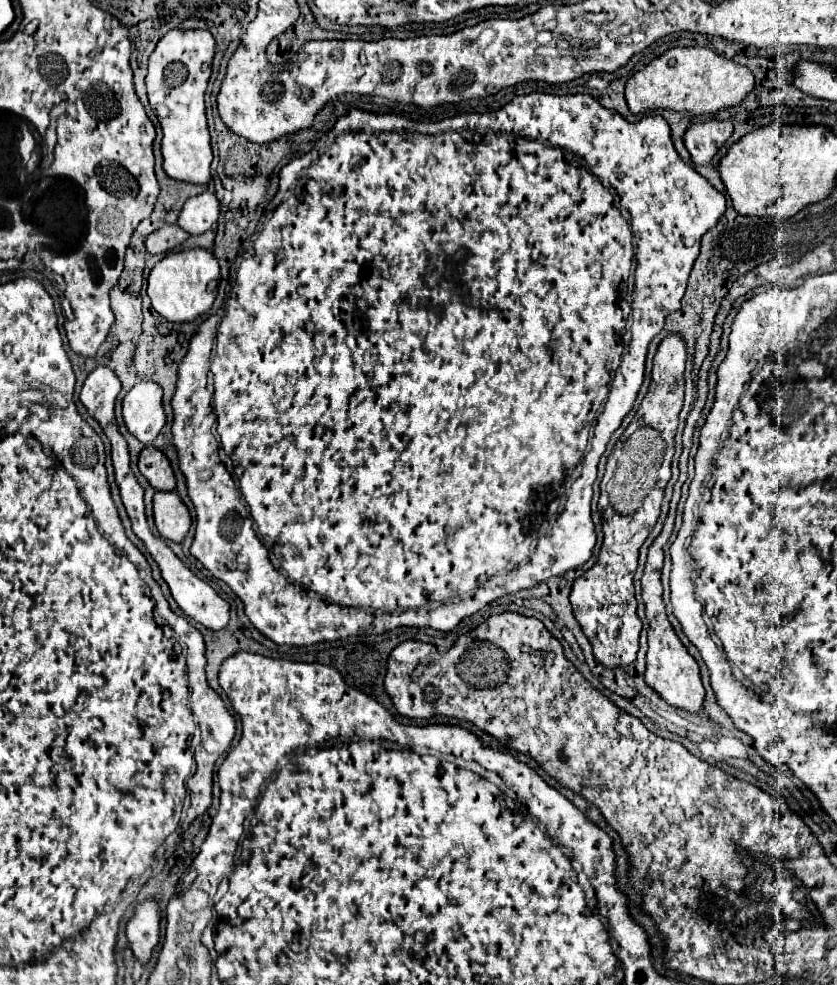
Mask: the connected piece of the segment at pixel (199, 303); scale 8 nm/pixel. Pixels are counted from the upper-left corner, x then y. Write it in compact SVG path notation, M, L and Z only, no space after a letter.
M193 248L177 254L167 254L155 264L149 276L147 294L153 308L169 322L193 322L205 314L215 302L215 290L219 286L219 264L209 250Z

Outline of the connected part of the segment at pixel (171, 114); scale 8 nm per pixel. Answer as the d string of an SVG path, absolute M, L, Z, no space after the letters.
M171 30L167 32L153 54L149 56L147 94L149 104L157 112L163 130L161 154L165 172L187 184L209 184L211 180L211 144L205 116L205 90L211 76L215 56L215 38L209 30Z

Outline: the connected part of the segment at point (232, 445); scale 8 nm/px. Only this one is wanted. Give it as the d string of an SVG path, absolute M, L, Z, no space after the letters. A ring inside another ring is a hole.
M533 92L533 94L525 94L525 95L520 95L520 96L516 96L516 97L515 97L515 98L513 98L513 100L511 100L511 101L510 101L510 102L509 102L509 103L508 103L508 104L506 104L506 105L505 105L505 106L503 106L503 107L501 107L501 108L500 108L500 109L498 109L498 110L497 110L497 111L492 111L492 112L487 112L487 113L483 113L483 114L462 114L462 115L461 115L461 116L455 116L455 117L450 117L450 118L446 118L446 119L444 119L444 120L441 120L441 121L436 121L436 122L428 122L428 123L427 123L427 122L424 122L424 121L413 121L413 120L411 120L411 119L408 119L408 118L405 118L405 117L401 117L401 116L397 116L397 115L394 115L394 114L392 114L392 113L388 113L388 114L377 114L377 113L370 113L370 112L367 112L367 111L362 111L362 110L361 110L361 109L356 109L356 108L351 108L351 109L350 109L350 110L349 110L349 111L351 111L351 112L349 112L349 114L347 114L347 116L345 116L345 118L341 118L341 120L339 120L339 122L337 122L337 124L335 124L335 126L337 126L337 128L335 128L335 130L331 130L331 132L329 132L329 136L335 136L335 132L337 132L337 136L335 136L335 138L333 138L333 142L331 142L331 144L329 144L329 146L327 146L327 142L329 142L329 136L327 136L327 138L321 138L321 140L319 140L319 142L317 142L317 146L315 146L315 148L313 148L313 152L317 152L317 156L315 156L315 160L313 160L313 153L312 153L312 151L311 151L311 152L309 152L309 153L307 153L307 154L306 154L306 155L304 155L304 156L302 156L302 157L298 157L298 158L296 158L296 159L294 159L294 160L293 160L293 161L291 161L291 162L290 162L290 163L289 163L289 164L309 164L309 168L311 168L311 166L313 166L313 172L307 172L307 170L305 170L305 172L303 172L303 174L301 174L301 180L299 180L299 184L297 184L297 188L295 188L295 190L293 190L293 194L291 194L291 196L289 196L289 198L287 198L287 200L285 200L285 202L283 202L283 204L279 204L279 206L277 206L277 210L275 210L275 214L273 214L273 216L271 216L271 220L269 220L269 222L267 222L267 224L265 224L265 228L263 228L263 232L261 232L261 234L259 234L259 238L257 238L257 240L255 240L255 242L253 242L253 246L251 246L251 250L249 250L249 252L247 252L247 254L245 254L245 256L243 256L243 260L241 260L241 264L239 264L239 270L237 270L237 278L235 278L235 284L233 284L233 288L231 288L231 290L233 290L233 294L229 294L229 300L227 300L227 308L225 308L225 316L223 316L223 320L221 320L221 324L219 324L219 322L213 322L213 320L219 320L219 318L217 318L217 316L209 316L209 318L207 318L207 322L203 322L203 324L201 324L201 328L199 328L199 330L197 330L197 334L195 334L195 336L193 336L193 338L191 338L191 344L189 344L189 350L187 350L187 354L185 354L185 358L183 358L183 360L181 360L181 364L179 364L179 380L177 380L177 390L175 390L175 396L173 396L173 400L171 400L171 404L173 404L173 414L175 414L175 422L173 422L173 444L175 444L175 448L177 448L177 452L179 452L179 466L181 466L181 472L183 472L183 474L185 474L185 478L187 478L187 492L189 492L189 498L191 498L191 502L193 502L193 506L195 506L195 512L197 512L197 526L195 526L195 540L193 540L193 546L191 546L191 554L193 554L193 556L195 556L195 558L197 558L197 560L199 560L199 562L201 562L201 564L203 564L203 566L205 566L205 568L207 568L207 570L209 570L209 572L211 572L211 574L213 574L213 576L215 576L215 578L219 578L219 580L223 580L223 582L225 582L225 584L227 584L227 586L229 586L229 588L231 588L231 590L233 590L233 592L235 592L235 594L237 594L237 596L239 596L239 598L241 598L241 602L243 602L243 604L245 604L245 614L247 614L247 618L249 618L249 620L251 620L251 622L253 622L253 626L255 626L255 628L257 628L257 630L259 630L259 632L261 632L261 634L265 634L265 636L267 636L267 638L269 638L269 640L273 640L273 642L275 642L275 644L283 644L283 646L311 646L311 644L317 644L317 642L325 642L325 640L341 640L341 638L347 638L347 637L349 637L349 636L352 636L352 635L358 635L358 634L360 634L360 633L363 633L363 632L364 632L364 631L363 631L363 630L364 630L364 629L369 629L369 630L366 630L366 631L365 631L365 632L366 632L366 633L368 633L368 634L370 634L370 631L371 631L371 630L373 630L373 631L371 631L371 632L372 632L372 633L375 633L375 634L383 634L383 632L387 632L387 630L391 630L391 628L397 628L397 626L417 626L417 628L427 628L427 626L429 626L429 628L435 628L435 630L443 630L443 632L449 632L449 630L453 630L453 628L455 628L455 626L457 626L457 624L459 624L459 622L461 622L461 620L463 620L463 618L467 618L467 616L471 616L471 614L475 614L475 612L477 612L477 610L481 610L481 608L483 608L483 606L487 606L487 604L491 604L491 602L493 602L493 600L497 600L497 598L501 598L501 596L505 596L505 594L515 594L515 592L519 592L519 590L525 590L525 588L533 588L533 586L537 586L537 584L539 584L539 582L543 582L543 580L549 580L549 578L553 578L553 576L563 576L563 574L565 574L565 572L569 572L569 570L573 570L573 568L579 568L579 566L583 566L583 564L585 564L585 562L587 562L587 560L589 560L589 558L591 558L591 554L593 554L593 548L595 548L595 542L597 542L597 538L595 538L595 526L593 526L593 520L591 520L591 496L593 496L593 482L595 482L595 478L597 478L597 464L599 464L599 458L601 458L601 454L603 454L603 452L605 452L605 446L607 446L607 442L609 442L609 438L611 438L611 434L613 434L613 432L615 432L615 430L617 430L617 428L619 428L619 426L621 426L621 422L623 422L623 418L625 418L625 416L627 416L627 414L629 414L629 412L631 412L631 408L633 408L633 404L635 404L635 398L637 398L637 394L639 394L639 388L641 388L641 384L643 384L643 370L645 370L645 356L647 356L647 346L649 346L649 342L651 342L651 340L653 340L653 338L655 338L655 336L657 336L657 334L659 334L659 332L661 332L661 328L663 328L663 322L665 322L665 318L667 318L667 316L669 316L669 314L671 314L671 312L675 312L675 310L679 310L679 308L681 308L681 298L683 298L683 294L685 294L685 286L687 286L687 278L689 278L689 274L691 274L691 268L693 268L693 262L695 262L695 258L697 258L697 256L699 256L699 246L701 246L701 238L703 238L703 234L705 234L705 232L707 232L707 230L711 230L711 228L713 228L713 226L717 226L717 222L719 222L719 218L721 218L721 216L723 216L723 214L725 214L725 206L727 206L727 202L725 202L725 196L723 196L723 194L719 194L719 192L717 192L717 190L715 190L715 188L713 188L713 186L711 186L711 184L709 184L709 182L707 182L707 180L705 180L705 178L703 178L703 176L701 176L701 174L697 174L697 172L695 172L695 170L693 170L693 168L691 168L691 166L687 166L687 164L685 164L685 162L683 162L683 160L681 160L681 156L679 156L679 154L677 154L677 150L675 150L675 146L673 146L673 140L671 140L671 132L669 132L669 124L667 124L667 122L665 122L665 120L663 120L663 118L661 118L661 116L647 116L647 118L643 118L643 120L639 120L639 122L635 122L635 124L631 124L631 122L627 122L627 120L625 120L625 118L623 118L623 116L621 116L621 114L619 114L619 112L613 112L613 110L607 110L607 108L603 108L603 106L601 106L601 104L599 104L599 102L597 102L597 100L595 100L595 98L593 98L593 96L589 96L589 94L567 94L567 96L553 96L553 94L541 94L541 92ZM341 126L345 126L345 129L347 129L347 130L345 130L345 132L339 132L339 130L341 130ZM366 127L371 127L371 128L372 128L372 129L373 129L373 130L374 130L374 132L375 132L375 133L378 133L378 132L379 132L379 133L380 133L380 132L389 132L389 131L398 131L398 132L417 132L417 133L420 133L420 134L419 134L419 135L418 135L418 137L417 137L417 136L409 136L409 134L373 134L373 132L363 132L363 130L359 130L359 129L364 129L364 128L366 128ZM571 152L573 152L573 154L577 154L577 156L579 156L579 158L581 158L581 160L583 160L583 162L585 162L585 166L587 166L587 170L589 170L589 172L587 172L587 170L585 170L585 168L583 168L583 166L581 166L581 164L579 164L579 160L575 160L575 156L571 156ZM595 176L597 176L597 178L599 178L599 180L603 180L603 182L609 182L609 184L611 184L611 186L612 186L612 187L613 187L613 188L614 188L614 189L615 189L615 190L617 190L617 194L619 194L619 198L621 198L621 201L620 201L620 204L621 204L621 207L622 207L622 208L624 208L624 209L625 209L625 212L631 212L631 215L630 215L630 214L629 214L629 216L630 216L630 217L629 217L629 218L628 218L628 219L630 219L630 218L631 218L631 220L629 220L629 224L630 224L630 225L631 225L631 228L629 228L629 224L627 224L627 222L625 222L625 220L623 220L623 216L621 216L621 212L619 212L619 210L617 210L617 208L615 208L615 204L613 204L613 196L611 196L611 194L609 194L609 190L607 190L607 188L605 188L605 186L603 186L603 184L601 184L601 182L599 182L599 180L595 180ZM631 229L632 229L632 233L633 233L633 235L634 235L634 239L635 239L635 242L637 242L637 254L635 254L635 264L637 264L637 266L635 266L635 286L633 286L633 296L631 296L631 298L633 298L633 300L631 300L631 306L627 306L627 302L625 302L625 294L627 294L627 292L625 292L625 286L627 286L627 278L629 278L629 274L631 274L631 258L633 258L633 250L631 250L631 238L633 238L633 236L631 236ZM629 312L631 312L631 314L633 314L633 326L631 326L631 342L629 342L629 354L627 354L627 356L623 356L623 360L621 360L621 368L619 368L619 370L621 370L621 374L623 374L623 380L625 380L625 382L623 382L623 386L613 386L613 388L611 388L611 392L609 392L609 390L607 390L607 384L611 384L611 380L613 380L613 376L615 376L615 370L617 370L617 366L619 366L619 356L621 356L621 352L623 352L623 344L621 344L621 338L623 338L623 332L625 332L625 326L627 326L627 318L629 318ZM215 336L217 336L217 348L215 348L215 356L213 356L213 362L211 362L211 348L213 348L213 342L215 342ZM209 364L211 364L211 372L213 372L213 382L215 382L215 394L213 394L213 402L215 402L215 412L211 412L211 394L209 394L209 390L207 390L207 372L209 372ZM215 414L217 414L217 432L219 432L219 438L221 438L221 446L223 446L223 450L225 450L225 452L227 452L227 456L229 456L229 458L231 458L231 460L233 460L233 466L235 466L235 476L237 476L237 480L239 480L239 486L241 486L241 492L243 492L243 498L245 498L245 502L247 502L247 504L249 504L249 508L251 508L251 516L253 516L253 520L255 520L255 522L257 522L257 528L259 528L259 534L261 534L261 538L263 538L263 542L265 542L265 546L267 546L267 548L271 548L271 552L273 552L273 554L275 554L275 558L277 558L277 560L279 560L279 566L281 566L281 570L285 570L285 572L287 572L287 574L289 574L289 578L291 578L291 580L295 580L295 582L297 582L297 584L295 584L295 582L291 582L291 580L289 580L289 578L287 578L287 576L283 576L283 574L281 574L281 572L279 572L279 570L277 570L277 568L275 568L275 566L273 566L273 564L271 564L271 560L269 560L269 552L267 552L267 548L265 548L265 546L263 546L263 544L261 544L261 540L259 540L259 538L257 538L257 534L255 534L255 530L253 530L253 520L251 520L251 516L249 516L249 510L247 510L247 506L245 506L245 502L243 502L243 500L241 500L241 492L239 492L239 490L237 490L237 488L235 488L235 482L233 482L233 480L231 480L231 474L229 474L229 470L227 470L227 468L225 468L225 464L223 464L223 462L221 462L221 458L219 458L219 442L217 442L217 438L215 438L215 434L213 434L213 424L215 424ZM595 416L597 416L597 424L595 424L595 427L594 427L594 434L593 434L593 437L592 437L592 438L591 438L591 450L589 450L589 454L587 454L587 456L585 456L585 458L583 458L583 462L581 462L581 464L583 464L583 472L581 472L581 476L579 476L579 478L577 478L577 480L575 480L575 482L573 482L573 486L571 486L571 490L569 490L569 496L567 496L567 493L566 493L566 498L558 498L558 497L557 497L557 490L559 490L559 488L561 488L561 484L563 484L563 478L565 478L565 468L571 468L571 470L573 470L573 468L575 468L575 466L577 466L577 462L579 462L579 456L577 456L577 454L567 454L567 450L569 450L569 452L571 452L571 450L575 450L575 448L583 448L583 446L587 446L587 438L589 438L589 428L591 428L591 422L593 422L593 420L595 420ZM301 584L303 584L303 586L305 586L305 588L311 588L311 592L317 592L317 594L318 594L318 595L320 595L320 596L322 596L322 597L323 597L323 598L326 598L326 599L329 599L329 600L331 600L331 602L332 602L332 603L331 603L331 602L327 602L327 600L323 600L323 598L317 598L317 596L309 596L309 594L305 594L305 590L303 590L303 586L301 586ZM434 602L439 602L439 603L440 603L440 605L439 605L439 606L438 606L438 607L437 607L437 608L435 608L435 610L427 610L427 605L428 605L428 604L429 604L429 603L434 603ZM383 613L391 613L391 614L389 614L389 622L387 622L387 624L385 624L385 618L383 618L383 616L379 616L379 615L380 615L380 614L383 614Z

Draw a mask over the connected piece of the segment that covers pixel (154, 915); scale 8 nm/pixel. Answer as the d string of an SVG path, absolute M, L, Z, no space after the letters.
M147 900L135 908L135 914L127 924L127 938L137 960L145 962L159 942L159 908L155 900Z

